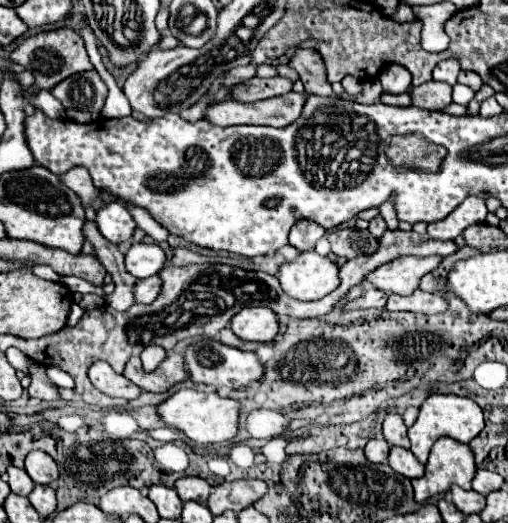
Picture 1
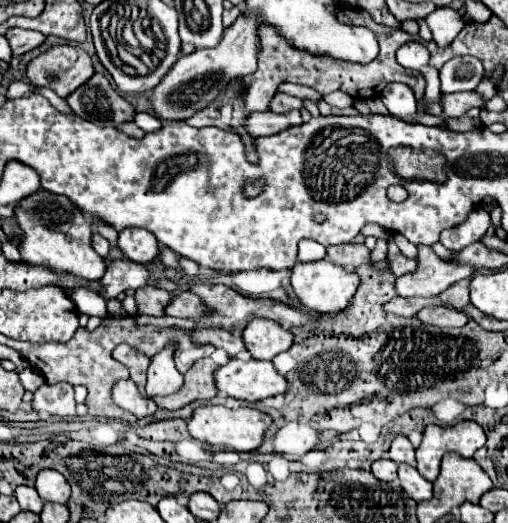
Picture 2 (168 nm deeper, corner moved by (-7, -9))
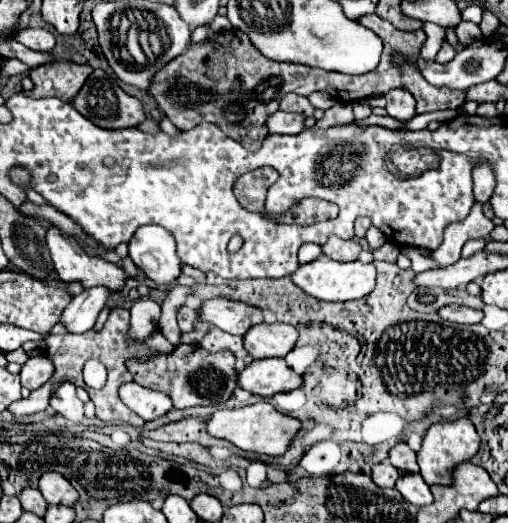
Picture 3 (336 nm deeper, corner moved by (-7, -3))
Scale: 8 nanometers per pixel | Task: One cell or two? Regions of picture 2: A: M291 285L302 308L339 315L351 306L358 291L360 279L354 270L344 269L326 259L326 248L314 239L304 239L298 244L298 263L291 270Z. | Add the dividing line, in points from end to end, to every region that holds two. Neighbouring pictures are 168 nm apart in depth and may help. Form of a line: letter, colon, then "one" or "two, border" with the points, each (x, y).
A: two, border (325, 259), (311, 260), (298, 261)

